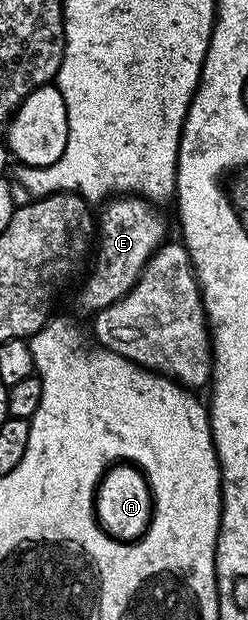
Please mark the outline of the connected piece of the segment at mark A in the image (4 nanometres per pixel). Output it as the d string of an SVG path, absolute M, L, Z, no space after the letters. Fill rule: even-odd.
M131 454L107 458L107 462L99 466L95 482L91 482L91 522L95 522L95 530L99 530L99 535L107 538L107 542L131 550L131 546L143 546L143 542L151 538L155 518L159 518L159 490L155 490L151 470L147 470L139 458L131 458Z

